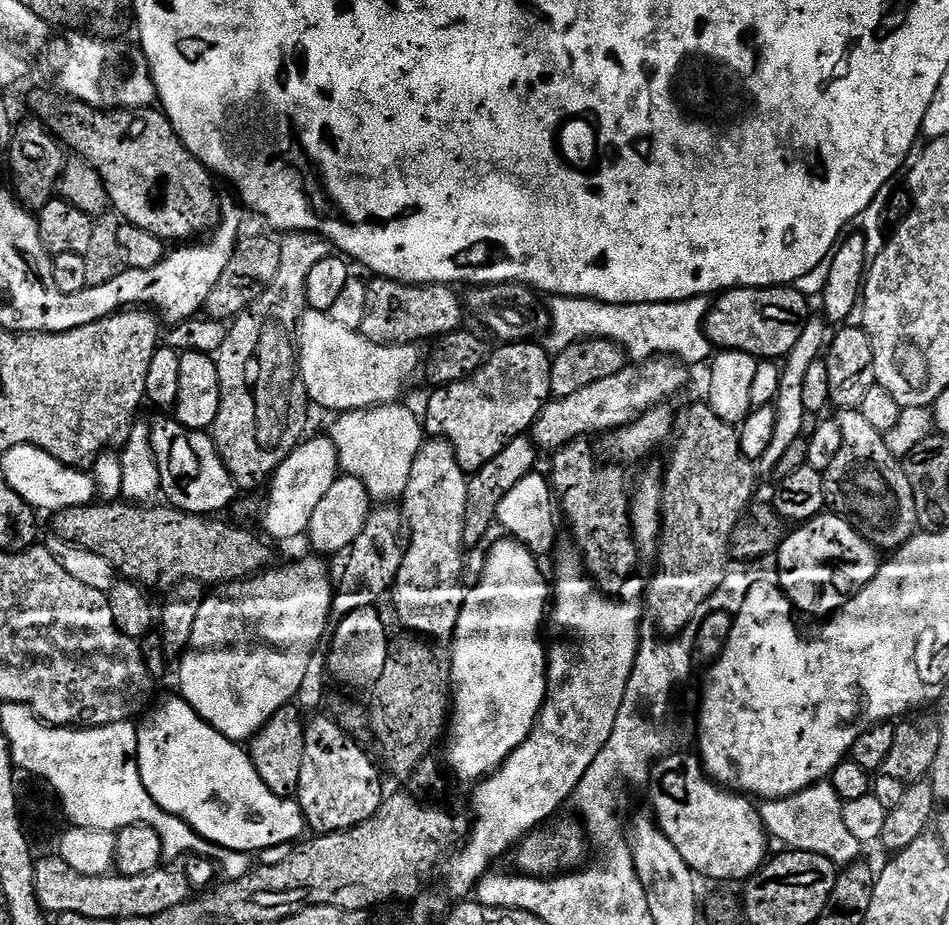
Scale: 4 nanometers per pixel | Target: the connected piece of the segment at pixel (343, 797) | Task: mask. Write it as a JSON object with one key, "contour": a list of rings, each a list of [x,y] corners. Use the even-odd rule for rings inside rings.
{"contour":[[[322,715],[309,719],[304,730],[302,778],[298,782],[295,799],[300,802],[324,800],[326,807],[336,808],[335,827],[347,830],[354,824],[369,820],[377,812],[385,798],[386,789],[380,785],[382,772],[377,761],[372,761],[352,741],[355,739],[345,732],[342,725],[327,715]]]}

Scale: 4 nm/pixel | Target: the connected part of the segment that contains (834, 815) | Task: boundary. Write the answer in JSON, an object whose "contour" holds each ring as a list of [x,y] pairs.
{"contour":[[[830,782],[811,784],[793,796],[780,800],[765,800],[759,805],[760,821],[773,841],[781,840],[783,847],[798,852],[813,852],[830,858],[838,866],[855,864],[861,859],[862,843],[850,834],[843,821],[844,804]]]}

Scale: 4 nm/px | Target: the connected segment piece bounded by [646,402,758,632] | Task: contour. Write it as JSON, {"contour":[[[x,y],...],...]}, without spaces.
{"contour":[[[707,402],[689,406],[684,421],[681,424],[679,421],[675,440],[676,449],[672,452],[668,473],[662,476],[662,535],[658,541],[660,569],[648,584],[648,608],[646,604],[647,615],[649,612],[664,632],[676,632],[692,619],[695,621],[701,615],[700,607],[721,591],[729,567],[728,547],[731,544],[733,547],[736,530],[753,503],[752,491],[756,488],[758,477],[757,465],[743,454],[739,431],[718,418]]]}

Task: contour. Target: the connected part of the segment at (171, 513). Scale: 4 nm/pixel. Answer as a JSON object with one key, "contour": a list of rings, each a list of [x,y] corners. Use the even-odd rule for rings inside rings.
{"contour":[[[93,502],[86,506],[74,506],[51,517],[52,528],[56,531],[53,533],[57,540],[88,548],[94,554],[106,558],[106,562],[110,562],[125,581],[139,584],[148,590],[171,590],[183,580],[197,580],[205,586],[227,586],[233,582],[247,580],[265,571],[273,563],[271,550],[247,527],[237,526],[227,519],[220,520],[224,518],[184,512],[181,508],[152,507],[156,506],[141,506],[136,502]]]}

